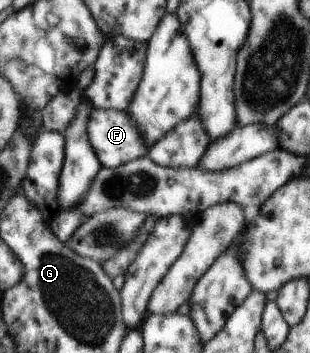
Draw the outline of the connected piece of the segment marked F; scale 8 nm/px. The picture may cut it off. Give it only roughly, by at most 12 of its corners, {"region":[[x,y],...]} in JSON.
{"region":[[98,109],[88,134],[106,168],[146,156],[128,113]]}

